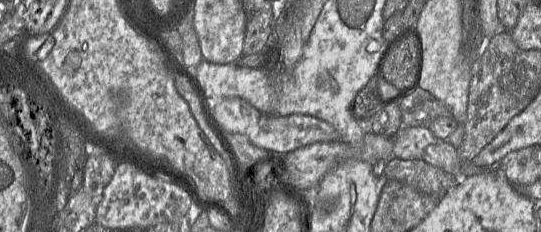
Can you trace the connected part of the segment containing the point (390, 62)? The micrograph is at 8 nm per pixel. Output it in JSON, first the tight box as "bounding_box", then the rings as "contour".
{"bounding_box":[379,29,421,93],"contour":[[[407,29],[389,44],[380,63],[379,76],[406,93],[417,86],[421,66],[421,40],[415,29]]]}

